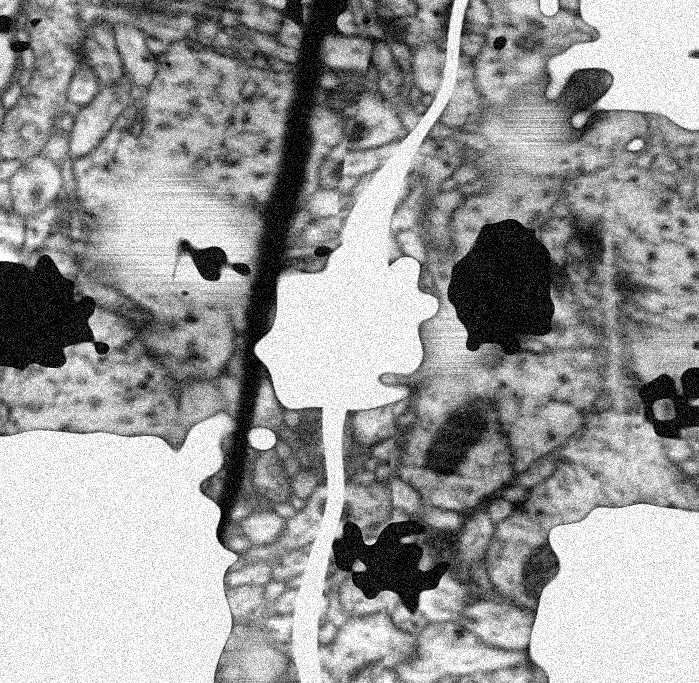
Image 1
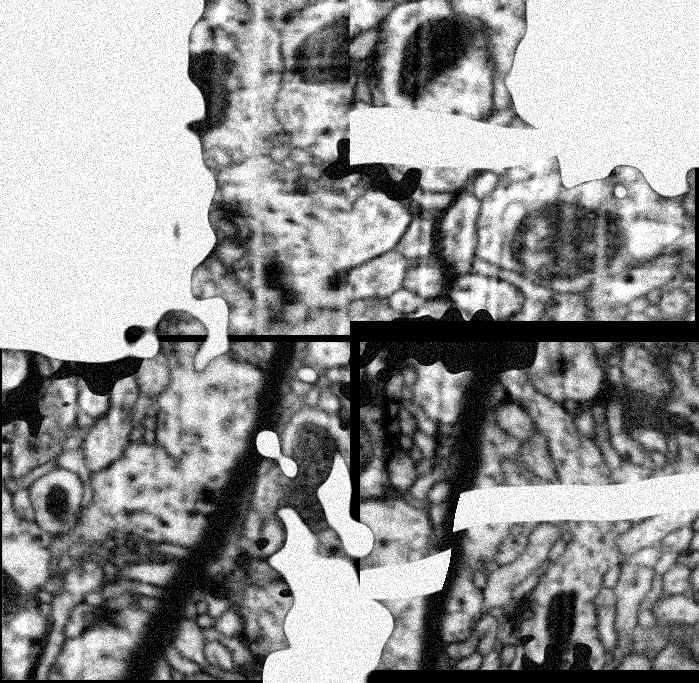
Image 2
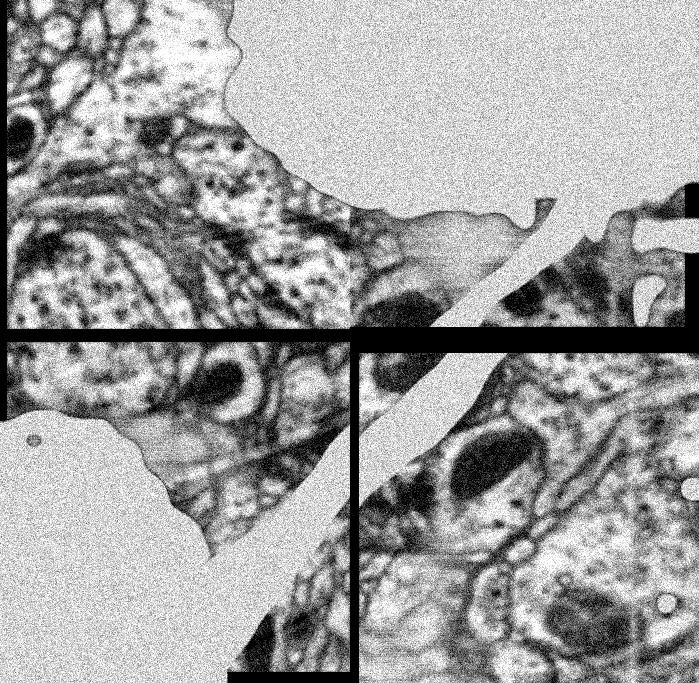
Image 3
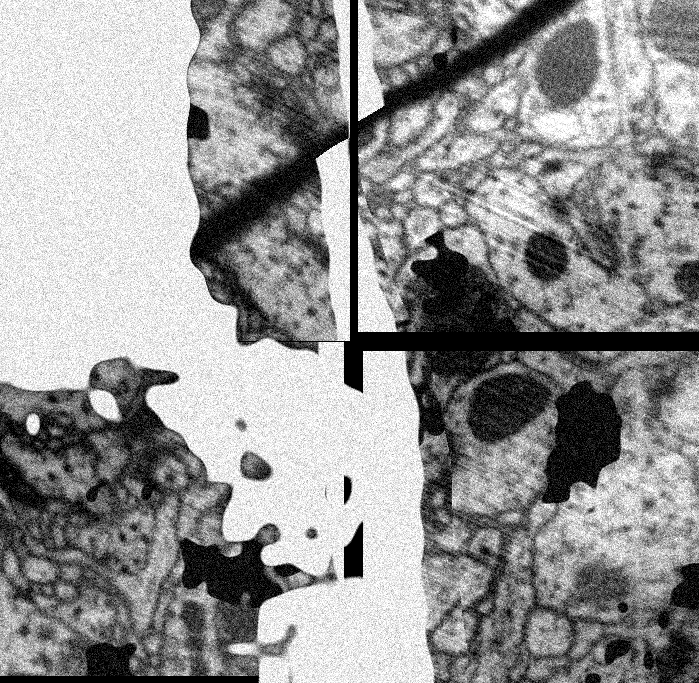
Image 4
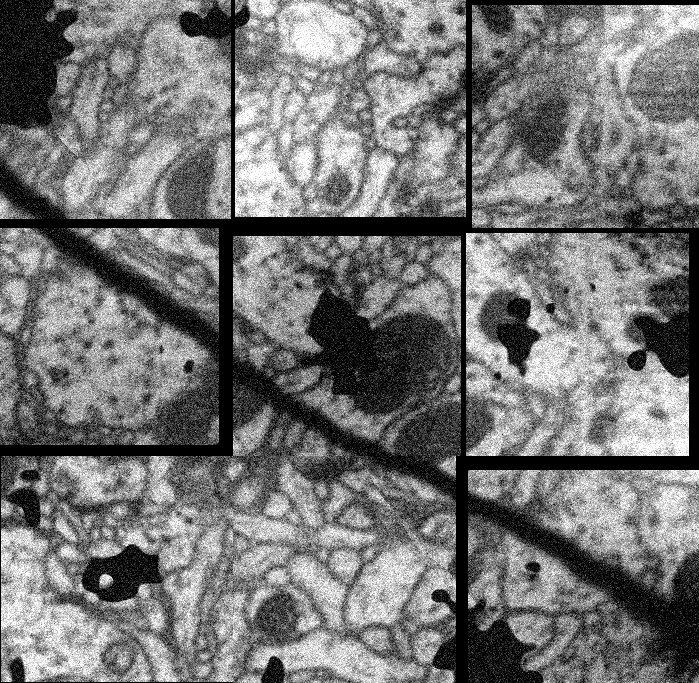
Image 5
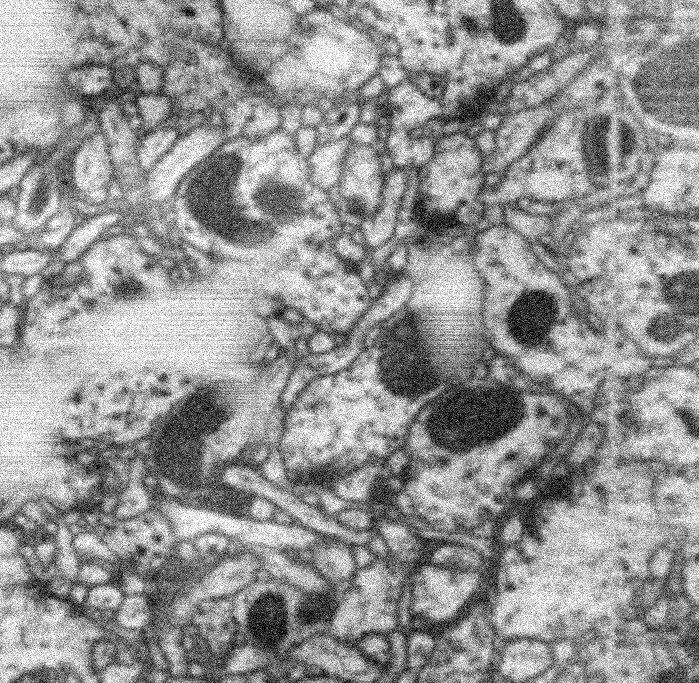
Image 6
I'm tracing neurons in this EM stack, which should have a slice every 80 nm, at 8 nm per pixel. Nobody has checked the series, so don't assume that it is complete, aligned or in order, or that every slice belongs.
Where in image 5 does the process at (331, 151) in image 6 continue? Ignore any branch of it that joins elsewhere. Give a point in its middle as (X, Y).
(300, 161)

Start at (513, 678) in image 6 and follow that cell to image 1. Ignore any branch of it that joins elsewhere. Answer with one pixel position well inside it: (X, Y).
(498, 625)

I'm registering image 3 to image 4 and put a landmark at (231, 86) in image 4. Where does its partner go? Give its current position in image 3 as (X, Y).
(207, 17)

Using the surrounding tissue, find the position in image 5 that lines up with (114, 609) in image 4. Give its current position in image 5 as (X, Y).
(159, 608)

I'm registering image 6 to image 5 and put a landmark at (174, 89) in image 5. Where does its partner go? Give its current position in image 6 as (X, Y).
(195, 97)

